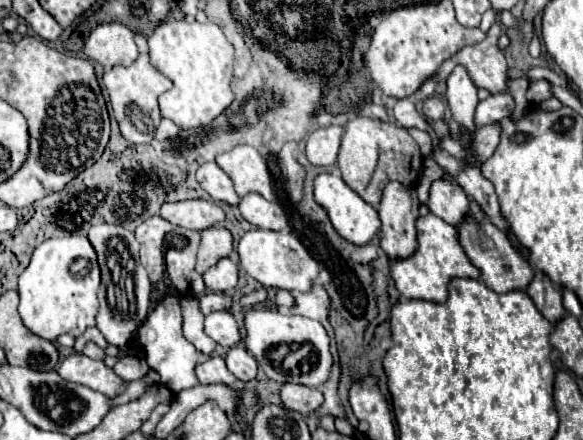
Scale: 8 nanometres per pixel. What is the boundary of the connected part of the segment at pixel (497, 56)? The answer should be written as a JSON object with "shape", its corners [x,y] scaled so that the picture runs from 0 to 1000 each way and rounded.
{"shape":[[[856,55],[842,59],[842,68],[828,95],[798,105],[794,114],[787,114],[774,132],[767,132],[756,145],[756,155],[750,159],[750,168],[743,173],[743,182],[750,191],[763,186],[770,177],[774,159],[780,159],[780,150],[798,150],[798,159],[804,164],[804,177],[811,182],[811,191],[818,200],[832,200],[842,214],[866,209],[873,168],[870,168],[866,127],[852,109],[852,86],[859,73],[863,68],[856,64]]]}

